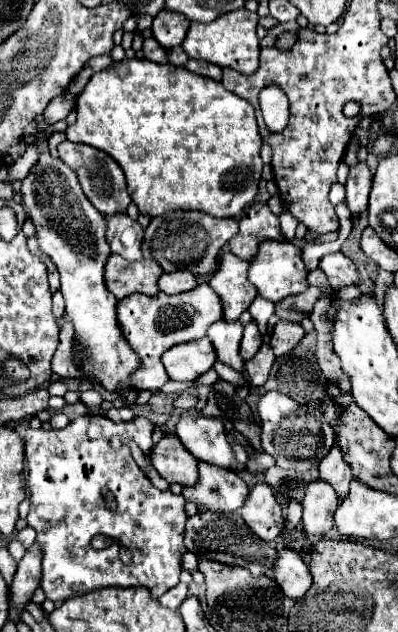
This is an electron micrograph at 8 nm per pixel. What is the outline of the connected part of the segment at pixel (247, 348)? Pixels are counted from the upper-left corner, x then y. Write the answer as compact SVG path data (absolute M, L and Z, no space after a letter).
M250 321L248 325L244 325L244 335L242 335L242 343L240 343L240 355L244 357L244 361L252 359L254 353L260 349L262 345L262 333L256 325L256 321Z

